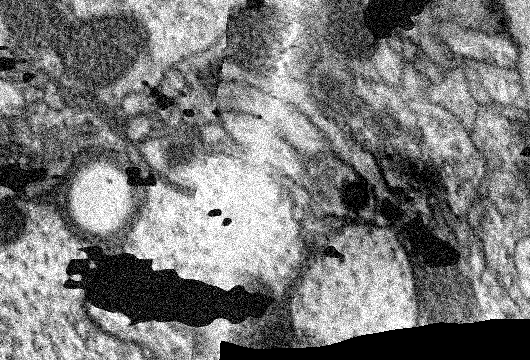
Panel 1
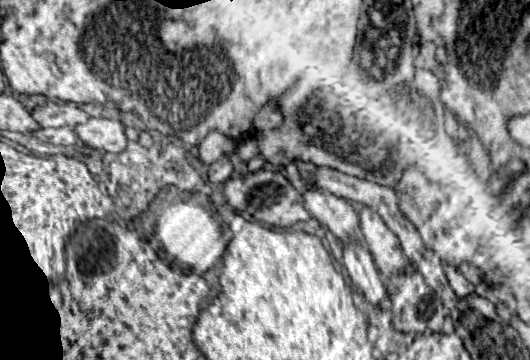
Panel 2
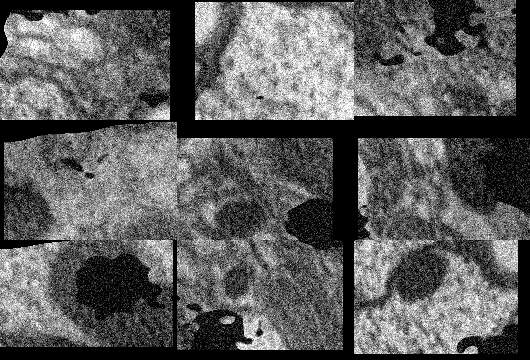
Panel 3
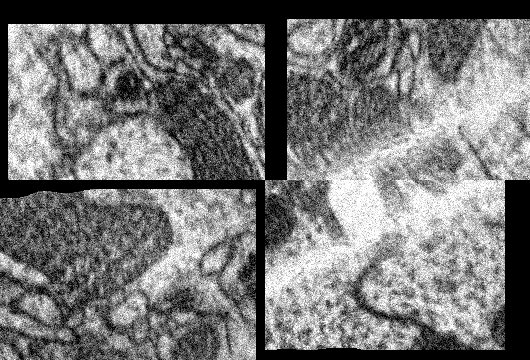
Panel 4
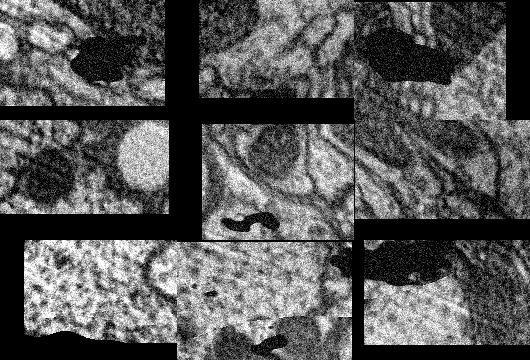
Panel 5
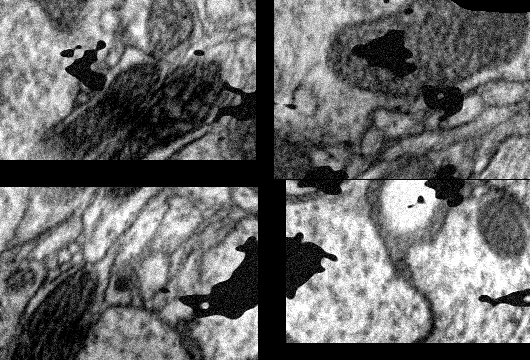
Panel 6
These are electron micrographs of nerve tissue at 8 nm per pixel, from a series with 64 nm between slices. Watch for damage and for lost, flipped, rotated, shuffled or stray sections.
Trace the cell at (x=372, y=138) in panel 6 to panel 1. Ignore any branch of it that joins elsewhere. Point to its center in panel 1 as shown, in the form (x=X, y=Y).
(x=140, y=126)

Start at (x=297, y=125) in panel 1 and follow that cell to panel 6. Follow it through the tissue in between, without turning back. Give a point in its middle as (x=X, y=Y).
(x=131, y=244)

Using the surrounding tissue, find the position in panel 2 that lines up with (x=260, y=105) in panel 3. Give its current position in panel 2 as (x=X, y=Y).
(x=263, y=334)

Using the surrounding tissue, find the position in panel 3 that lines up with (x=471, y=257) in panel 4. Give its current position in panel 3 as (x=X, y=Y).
(x=290, y=95)

